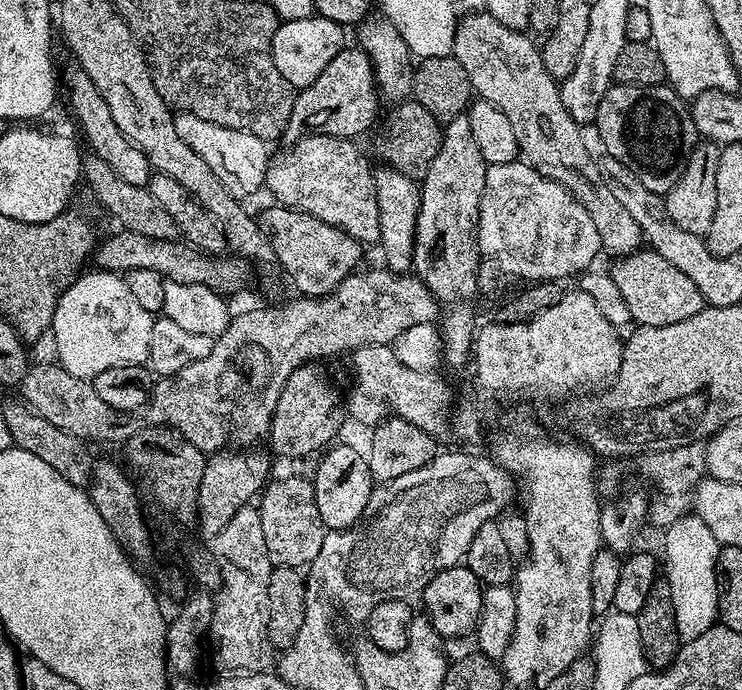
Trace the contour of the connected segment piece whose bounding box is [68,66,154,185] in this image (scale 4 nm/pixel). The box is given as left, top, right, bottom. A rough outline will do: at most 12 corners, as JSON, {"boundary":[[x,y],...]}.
{"boundary":[[79,66],[68,100],[89,146],[131,184],[147,185],[152,164],[110,115]]}

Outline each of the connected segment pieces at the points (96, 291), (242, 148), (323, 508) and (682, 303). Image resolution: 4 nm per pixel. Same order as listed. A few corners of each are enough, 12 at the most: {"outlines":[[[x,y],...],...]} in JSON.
{"outlines":[[[77,275],[55,359],[86,381],[147,365],[154,319],[123,275]],[[176,112],[178,138],[232,196],[264,188],[266,141]],[[329,447],[312,485],[325,529],[360,520],[374,487],[365,453]],[[637,250],[610,274],[637,325],[670,326],[706,306],[662,254]]]}

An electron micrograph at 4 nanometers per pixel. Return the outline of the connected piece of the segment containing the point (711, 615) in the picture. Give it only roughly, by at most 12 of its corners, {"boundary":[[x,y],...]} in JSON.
{"boundary":[[700,516],[663,529],[678,634],[717,623],[722,545]]}

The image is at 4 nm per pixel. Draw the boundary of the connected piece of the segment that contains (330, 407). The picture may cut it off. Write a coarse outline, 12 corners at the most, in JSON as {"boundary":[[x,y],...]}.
{"boundary":[[312,362],[278,394],[267,439],[292,460],[327,449],[346,404]]}

